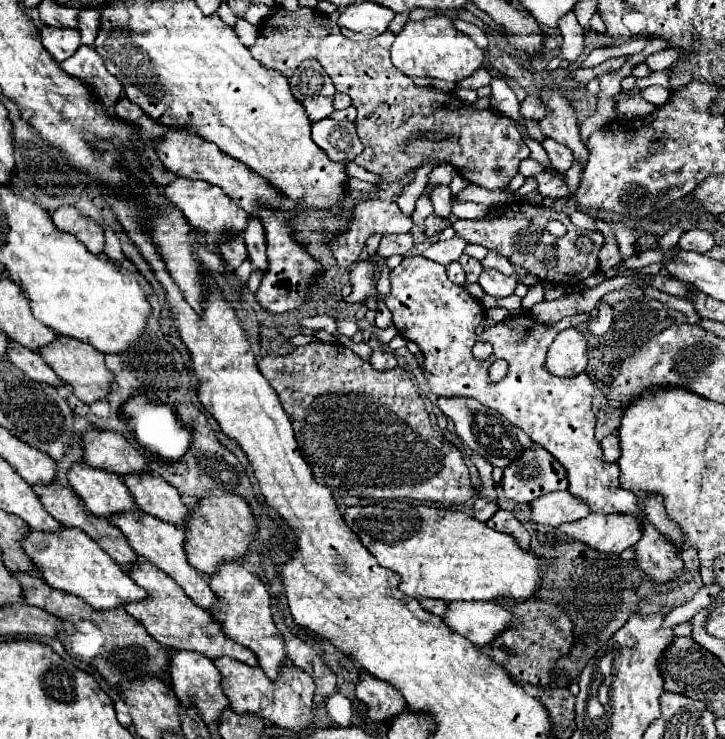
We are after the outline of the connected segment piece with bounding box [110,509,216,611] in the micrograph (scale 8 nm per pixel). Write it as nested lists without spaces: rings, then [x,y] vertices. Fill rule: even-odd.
[[[136,509],[136,511],[130,511],[130,513],[122,513],[122,515],[114,515],[110,519],[128,539],[130,547],[140,555],[144,557],[146,561],[150,561],[152,565],[156,565],[160,571],[168,573],[172,579],[176,579],[176,583],[184,589],[184,593],[202,609],[210,611],[214,605],[216,605],[216,595],[214,591],[208,587],[208,579],[206,575],[202,575],[200,571],[196,571],[190,563],[188,563],[188,557],[186,557],[186,549],[184,549],[184,543],[186,543],[186,533],[184,529],[180,527],[174,527],[170,523],[164,523],[160,519],[154,519],[152,515]]]

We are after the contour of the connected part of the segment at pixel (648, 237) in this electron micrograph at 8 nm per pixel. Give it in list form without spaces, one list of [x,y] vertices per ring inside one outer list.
[[[642,233],[636,241],[636,251],[642,253],[642,251],[648,251],[648,249],[658,249],[658,235],[654,233]]]

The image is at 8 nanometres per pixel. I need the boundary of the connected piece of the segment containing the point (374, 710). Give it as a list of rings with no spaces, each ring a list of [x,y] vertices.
[[[360,671],[360,679],[356,683],[356,697],[368,705],[368,717],[386,721],[406,709],[404,697],[392,685],[368,675],[368,671]]]

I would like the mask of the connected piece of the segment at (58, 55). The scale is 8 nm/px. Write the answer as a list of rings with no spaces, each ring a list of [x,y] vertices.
[[[42,27],[40,31],[42,43],[48,49],[48,53],[60,63],[74,55],[76,47],[80,47],[80,31],[78,29],[66,29],[66,27]]]

